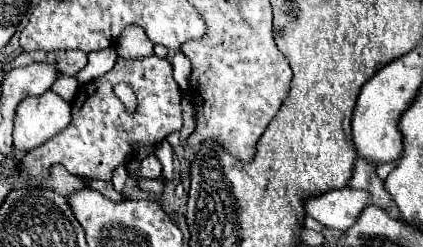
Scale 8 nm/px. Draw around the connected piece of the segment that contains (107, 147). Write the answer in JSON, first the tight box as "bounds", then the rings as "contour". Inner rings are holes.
{"bounds":[19,54,183,188],"contour":[[[155,54],[141,58],[141,62],[125,62],[117,58],[111,72],[83,84],[71,102],[71,124],[61,134],[53,136],[45,146],[31,150],[19,162],[19,174],[27,180],[31,188],[41,186],[47,180],[49,166],[63,164],[69,174],[83,180],[103,180],[111,182],[117,166],[127,164],[139,148],[155,148],[169,134],[179,132],[183,126],[181,118],[183,94],[173,80],[171,64]],[[119,82],[129,82],[137,96],[137,110],[125,110],[123,102],[113,94],[113,86]]]}

